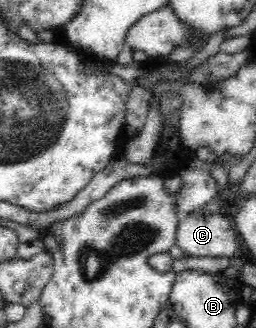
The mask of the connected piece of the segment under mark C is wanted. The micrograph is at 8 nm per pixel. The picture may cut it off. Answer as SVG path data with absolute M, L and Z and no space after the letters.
M223 213L183 214L175 226L175 244L189 256L231 258L236 252L236 233L231 218Z

